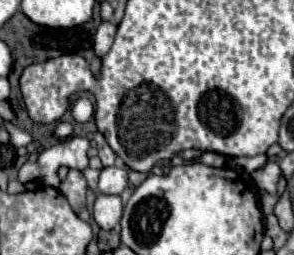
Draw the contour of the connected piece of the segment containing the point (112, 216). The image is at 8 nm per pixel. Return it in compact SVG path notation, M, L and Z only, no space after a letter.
M99 195L93 205L93 217L103 231L111 231L121 219L121 197Z

